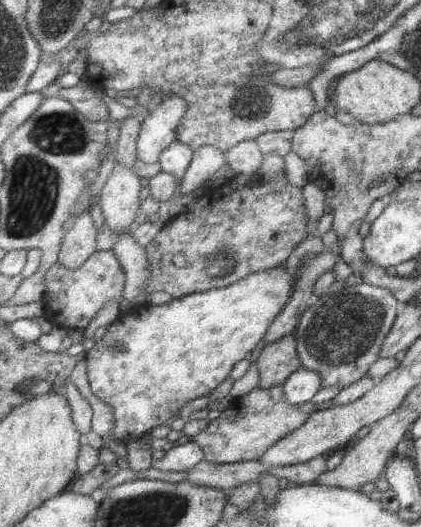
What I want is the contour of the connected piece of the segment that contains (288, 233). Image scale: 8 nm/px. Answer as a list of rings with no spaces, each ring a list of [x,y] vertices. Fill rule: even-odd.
[[[259,172],[252,176],[238,174],[222,185],[202,191],[185,200],[183,211],[170,219],[156,237],[146,246],[150,261],[148,291],[165,291],[173,298],[199,294],[204,290],[228,287],[246,279],[251,273],[270,270],[294,253],[294,249],[308,238],[308,209],[302,195],[302,187],[295,187],[286,179],[286,173],[278,177],[262,178]]]

